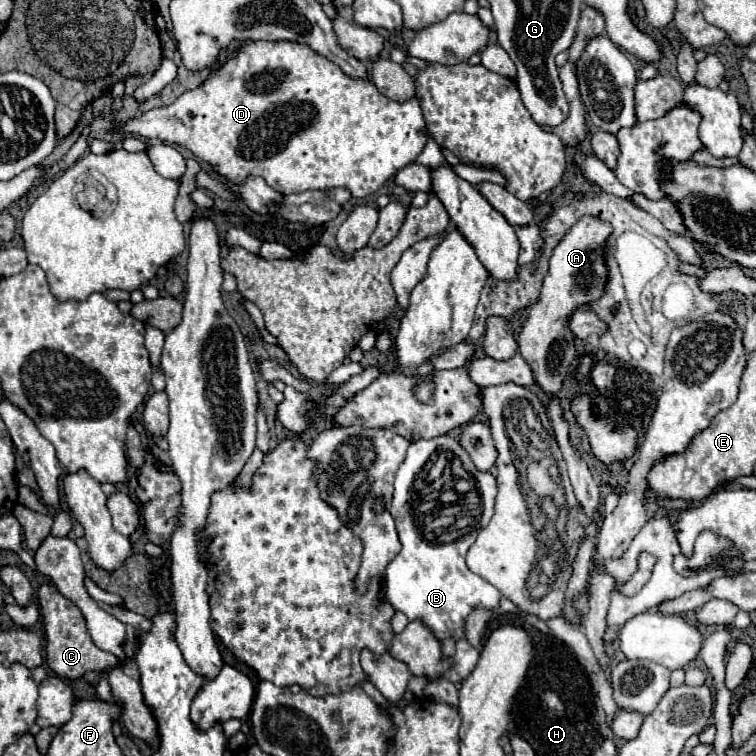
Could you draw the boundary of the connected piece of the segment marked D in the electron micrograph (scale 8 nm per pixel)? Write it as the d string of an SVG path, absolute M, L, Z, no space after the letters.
M247 41L237 51L235 57L231 57L229 61L225 61L199 87L195 87L191 91L185 91L169 107L145 111L139 117L123 123L121 125L121 133L137 133L139 137L145 137L145 139L157 137L157 139L161 139L165 143L171 143L171 145L183 145L183 147L187 147L197 157L199 163L209 163L209 167L215 173L221 173L221 177L225 177L227 181L245 181L245 177L257 175L257 177L263 177L267 181L267 185L271 185L281 195L301 193L301 191L309 191L309 189L317 191L317 189L345 187L357 199L363 199L363 197L373 195L375 191L379 191L389 177L393 177L405 165L413 163L417 159L417 155L423 151L425 143L429 141L429 135L425 131L425 119L423 119L423 113L421 113L417 97L411 99L411 101L405 101L405 103L391 101L385 95L381 95L379 91L375 91L373 83L347 77L335 63L331 63L331 61L323 59L321 55L313 53L313 49L309 49L309 45L301 45L301 43L293 43L293 41Z

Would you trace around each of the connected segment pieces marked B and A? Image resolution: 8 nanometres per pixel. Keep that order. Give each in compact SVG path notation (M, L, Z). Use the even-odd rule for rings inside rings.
M441 435L435 439L421 439L409 445L407 457L401 463L395 475L395 493L391 515L395 519L395 527L399 531L399 541L403 549L399 555L387 565L385 585L387 599L395 607L409 617L409 621L421 619L437 639L445 639L453 635L459 639L463 635L465 619L475 607L497 607L501 593L489 585L483 577L471 573L465 563L467 551L477 539L479 531L489 525L493 517L493 505L497 495L497 483L491 473L481 473L473 461L469 461L469 453L457 445L457 439L451 435ZM453 459L463 463L463 469L475 481L475 503L453 501L453 497L441 497L445 491L457 491L457 479L451 473ZM449 515L455 519L451 527L427 531L425 525L435 517Z
M583 217L573 225L573 229L555 247L549 261L549 271L543 279L541 297L535 305L531 305L529 317L517 335L519 355L533 369L537 387L549 397L555 397L561 391L569 365L577 357L575 335L567 327L571 311L595 301L605 289L607 267L603 265L603 247L609 233L611 227L595 217Z

